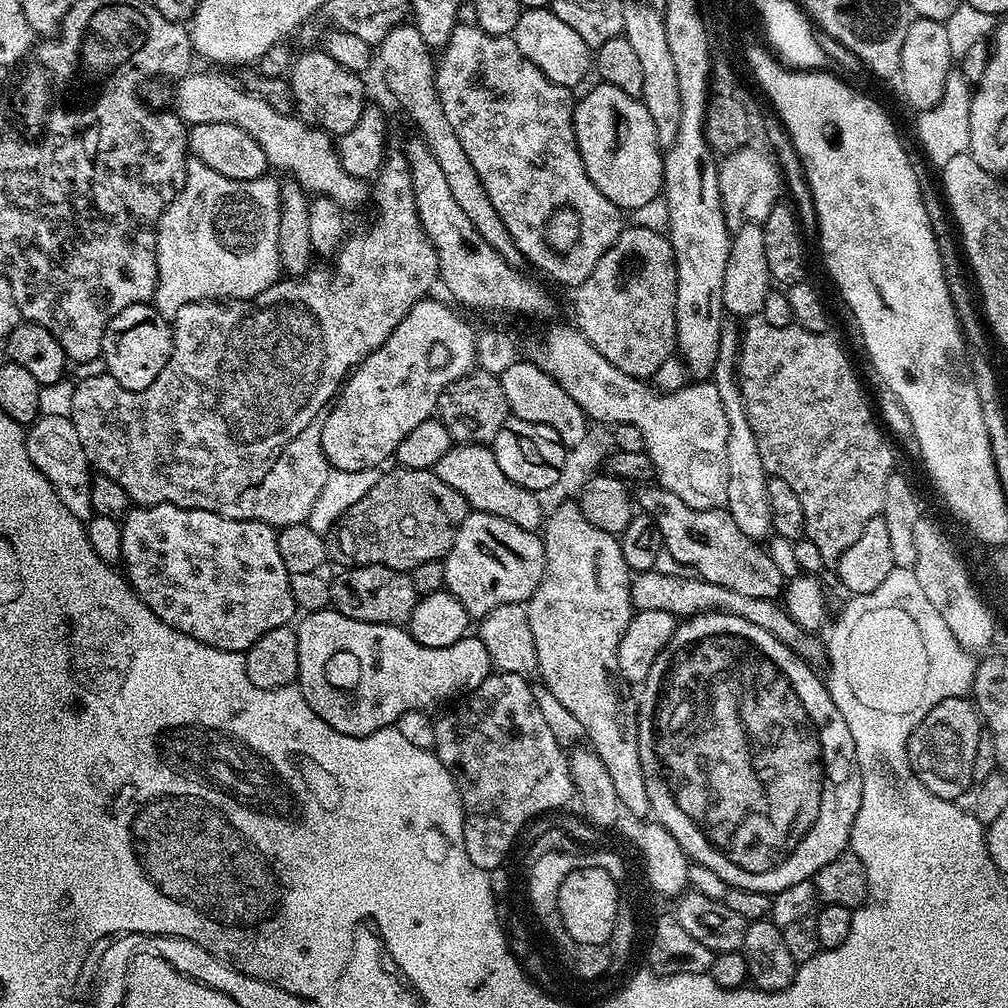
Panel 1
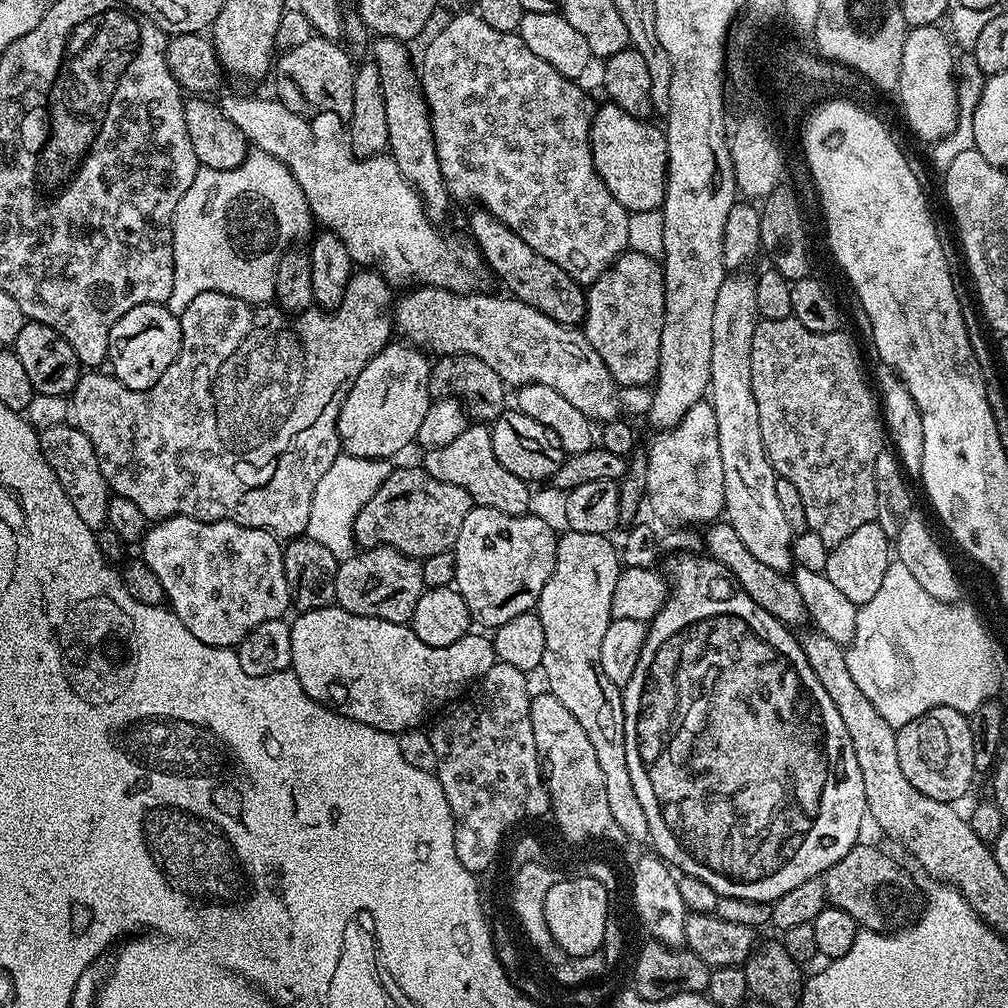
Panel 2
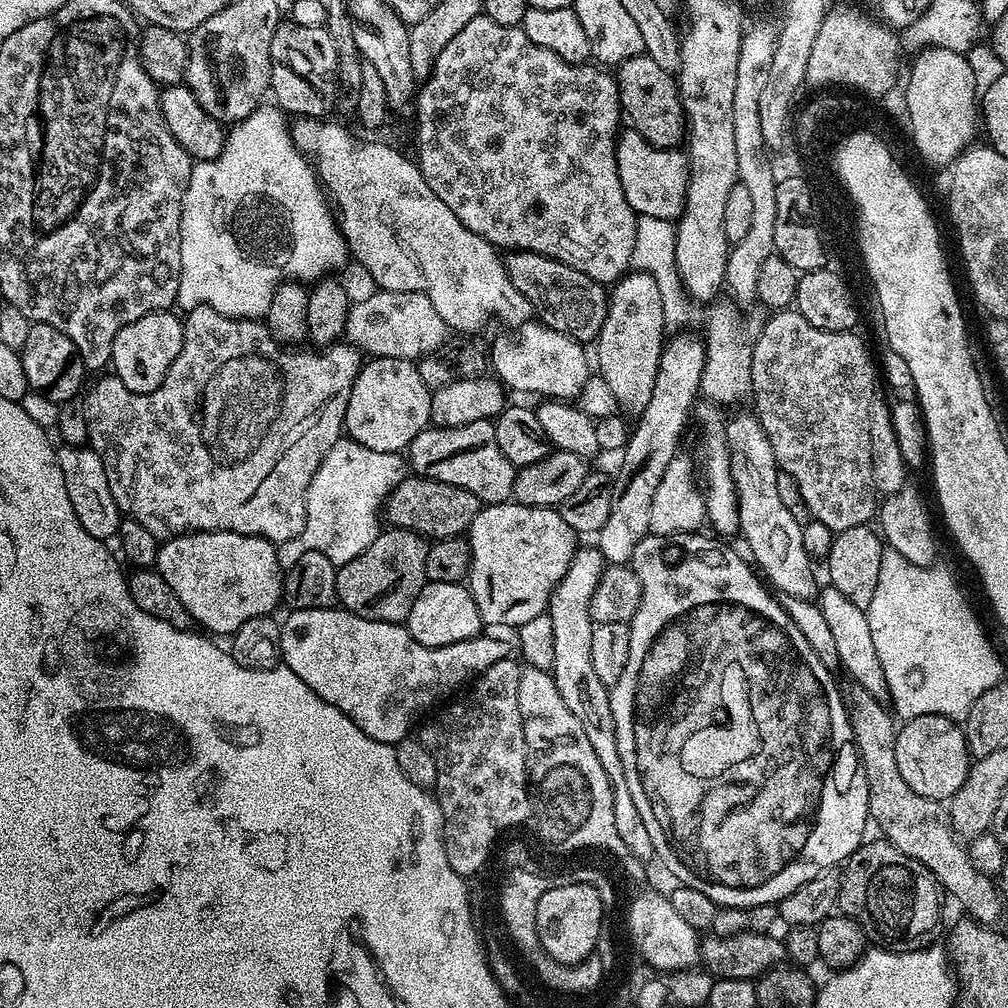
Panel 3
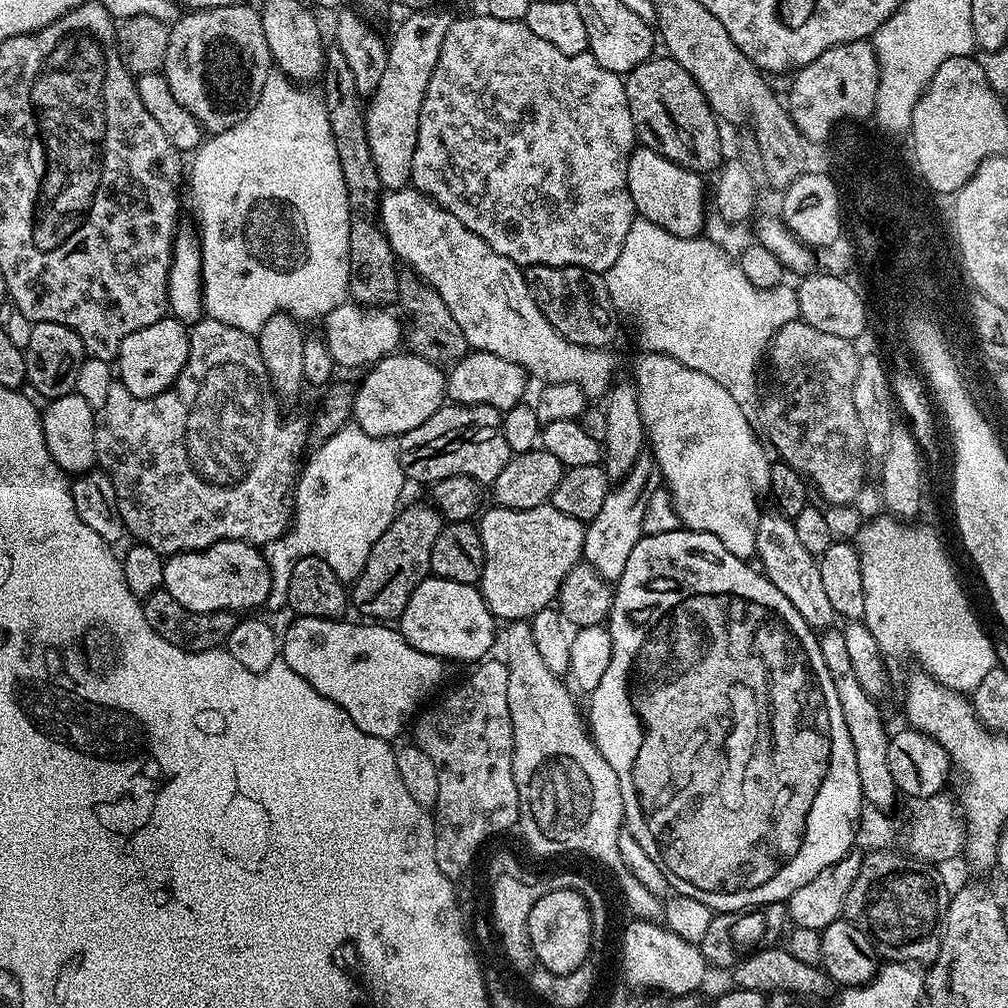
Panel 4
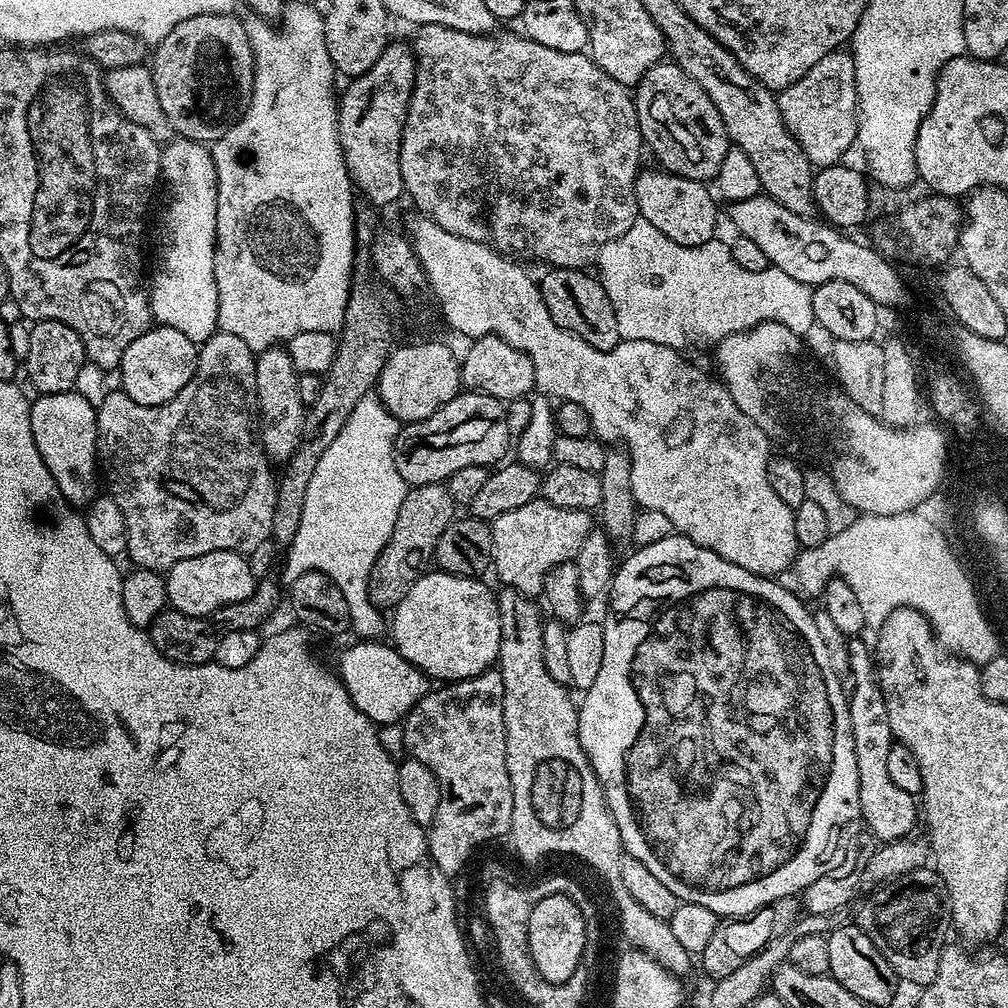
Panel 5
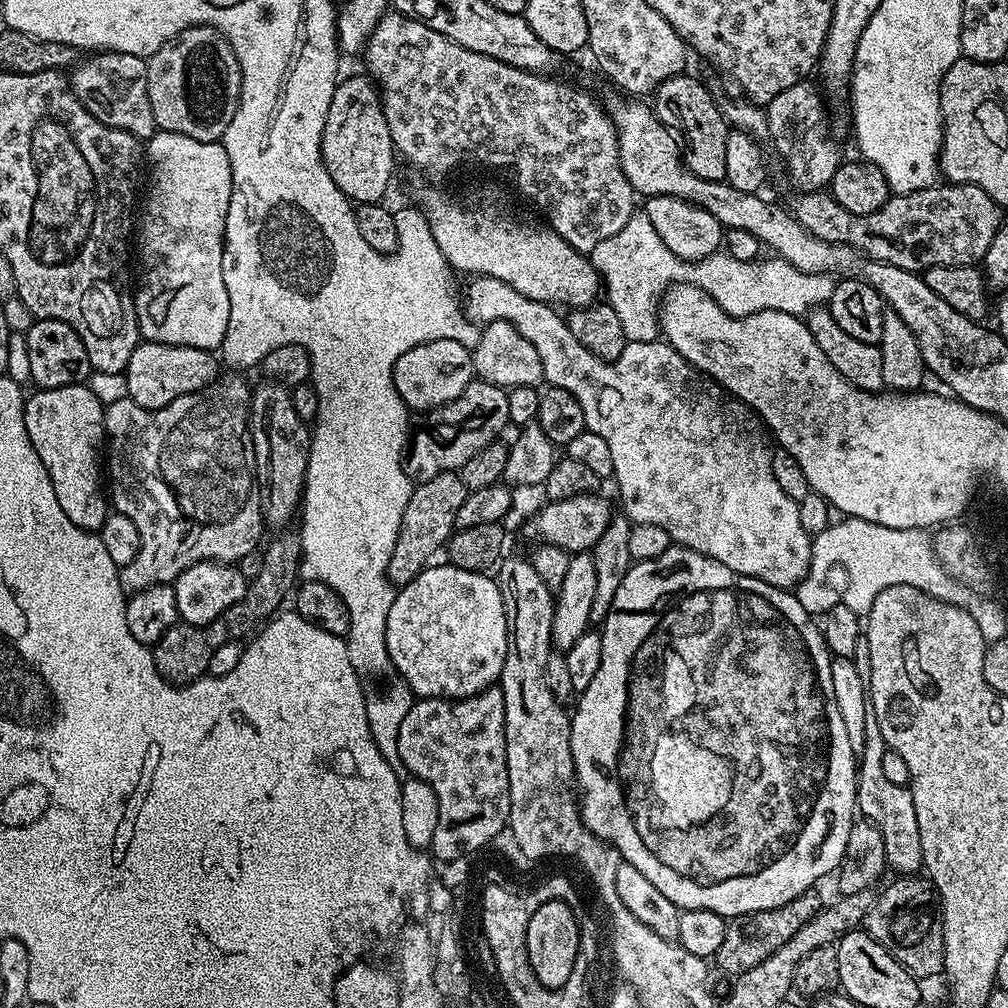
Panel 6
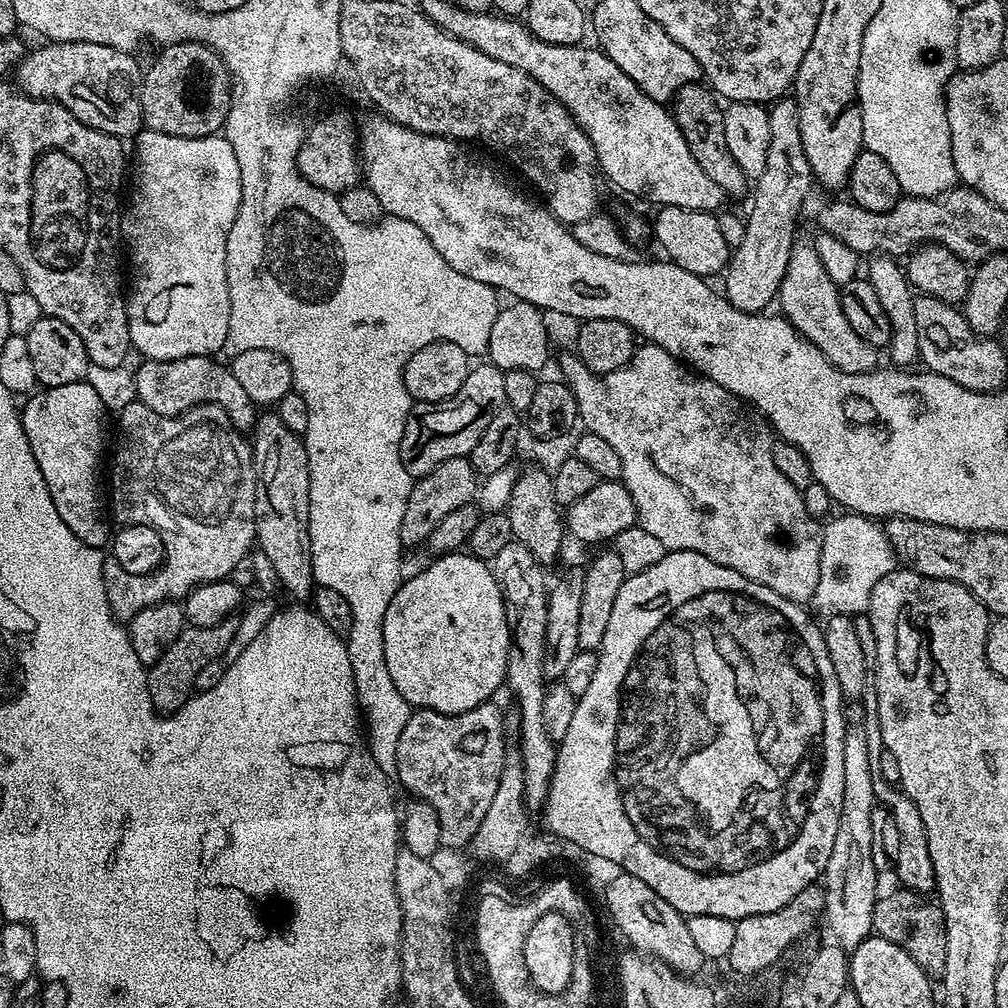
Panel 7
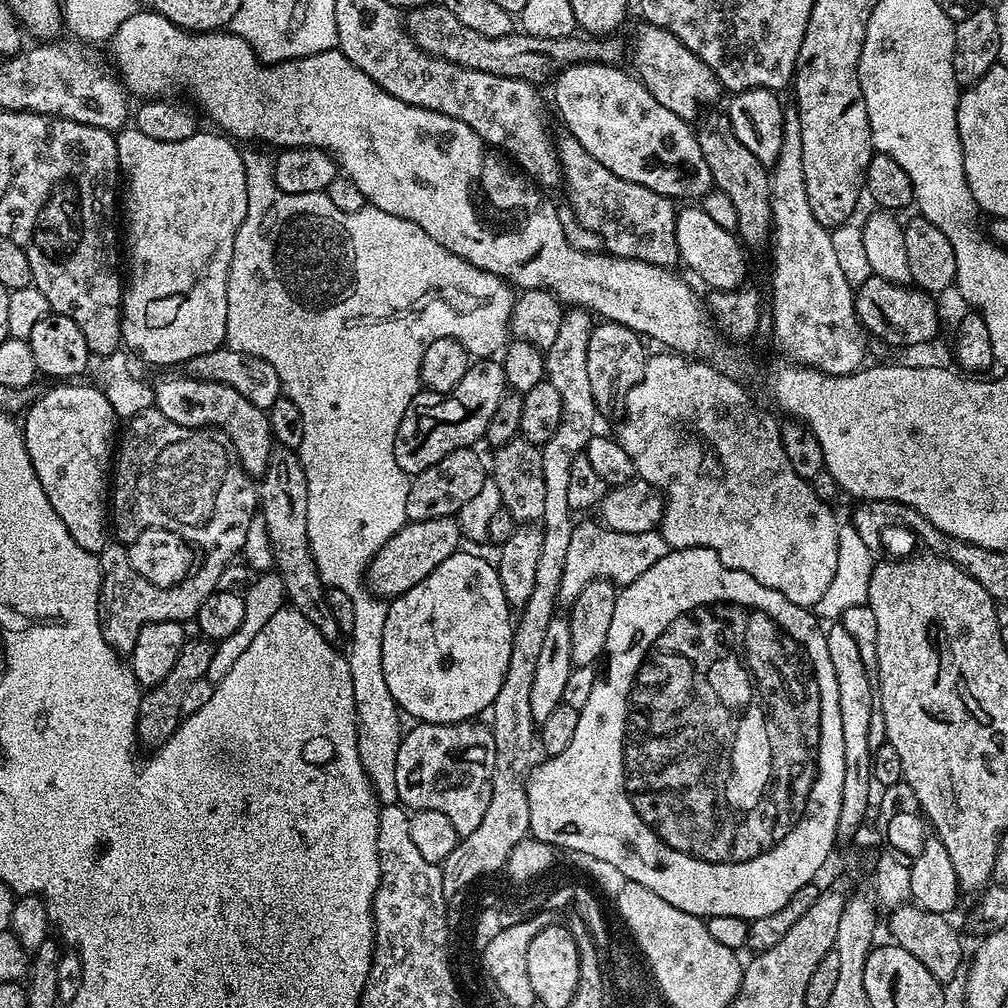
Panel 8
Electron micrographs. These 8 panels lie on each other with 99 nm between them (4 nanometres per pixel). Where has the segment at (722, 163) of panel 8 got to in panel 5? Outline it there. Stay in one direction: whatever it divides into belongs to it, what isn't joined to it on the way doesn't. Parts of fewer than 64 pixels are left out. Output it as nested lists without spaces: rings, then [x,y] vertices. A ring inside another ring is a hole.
[[[674,62],[655,64],[634,86],[636,102],[636,117],[640,127],[641,141],[656,155],[656,160],[665,172],[672,172],[675,176],[685,176],[691,180],[715,181],[718,170],[722,170],[722,158],[726,158],[730,141],[726,134],[726,126],[722,122],[722,114],[718,114],[718,106],[710,102],[710,94],[686,74]]]

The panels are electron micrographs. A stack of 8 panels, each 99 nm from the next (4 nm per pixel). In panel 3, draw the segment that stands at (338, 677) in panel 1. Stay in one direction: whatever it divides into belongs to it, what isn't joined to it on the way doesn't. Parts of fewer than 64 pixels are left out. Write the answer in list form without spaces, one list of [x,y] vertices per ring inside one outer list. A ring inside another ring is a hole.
[[[339,606],[298,608],[289,613],[288,617],[283,617],[280,625],[280,654],[283,667],[294,670],[294,674],[298,674],[298,678],[302,678],[302,682],[306,682],[306,686],[310,686],[310,690],[318,694],[318,698],[342,710],[342,714],[346,714],[346,718],[350,718],[350,722],[354,722],[354,726],[358,726],[362,734],[393,746],[411,733],[408,731],[411,730],[412,723],[413,728],[417,723],[416,715],[419,712],[427,713],[433,706],[441,703],[440,696],[443,693],[448,694],[460,684],[469,683],[494,662],[507,660],[512,654],[506,641],[487,634],[442,647],[422,646],[422,642],[415,640],[404,624],[362,618]]]

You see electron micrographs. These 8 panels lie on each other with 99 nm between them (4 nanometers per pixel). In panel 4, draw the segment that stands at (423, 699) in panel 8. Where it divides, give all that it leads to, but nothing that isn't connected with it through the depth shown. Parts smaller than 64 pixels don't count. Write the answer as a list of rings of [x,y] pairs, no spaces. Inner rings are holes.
[[[429,575],[410,594],[410,602],[406,602],[406,610],[400,615],[398,630],[414,646],[414,650],[422,650],[422,654],[434,654],[440,661],[472,660],[479,662],[489,655],[492,643],[498,640],[498,621],[486,606],[484,595],[474,584],[450,582],[441,576]]]

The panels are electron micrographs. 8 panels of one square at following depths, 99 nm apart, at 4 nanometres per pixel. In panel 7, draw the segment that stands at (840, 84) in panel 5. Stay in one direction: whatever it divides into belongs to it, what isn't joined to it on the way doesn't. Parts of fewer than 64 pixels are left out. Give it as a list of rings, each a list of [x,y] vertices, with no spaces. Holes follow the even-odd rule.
[[[781,98],[768,108],[770,118],[770,150],[766,150],[766,167],[762,174],[755,177],[752,196],[752,209],[744,220],[746,226],[746,238],[742,238],[742,246],[731,249],[728,267],[723,273],[723,295],[738,310],[743,312],[765,311],[768,303],[775,301],[780,295],[780,283],[786,274],[786,266],[790,262],[792,245],[796,232],[796,219],[800,216],[800,207],[808,196],[808,191],[814,188],[814,177],[810,170],[810,162],[806,162],[806,150],[802,150],[802,130],[798,126],[798,106],[795,99]]]

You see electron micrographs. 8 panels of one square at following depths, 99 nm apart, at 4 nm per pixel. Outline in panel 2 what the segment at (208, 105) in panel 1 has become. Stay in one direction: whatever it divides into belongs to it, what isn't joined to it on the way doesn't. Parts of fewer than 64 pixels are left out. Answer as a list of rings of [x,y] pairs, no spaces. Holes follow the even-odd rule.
[[[228,96],[219,101],[220,108],[242,130],[253,149],[278,158],[290,170],[290,174],[302,186],[306,194],[308,210],[325,229],[342,238],[342,246],[350,254],[353,265],[371,266],[385,280],[404,284],[407,280],[416,280],[417,285],[445,288],[457,294],[467,294],[479,289],[486,276],[486,265],[480,249],[471,239],[447,240],[437,225],[430,223],[420,201],[420,195],[402,178],[392,157],[387,154],[357,158],[346,143],[346,122],[338,114],[316,112],[312,124],[299,112],[293,112],[279,99],[263,100],[260,96]]]

